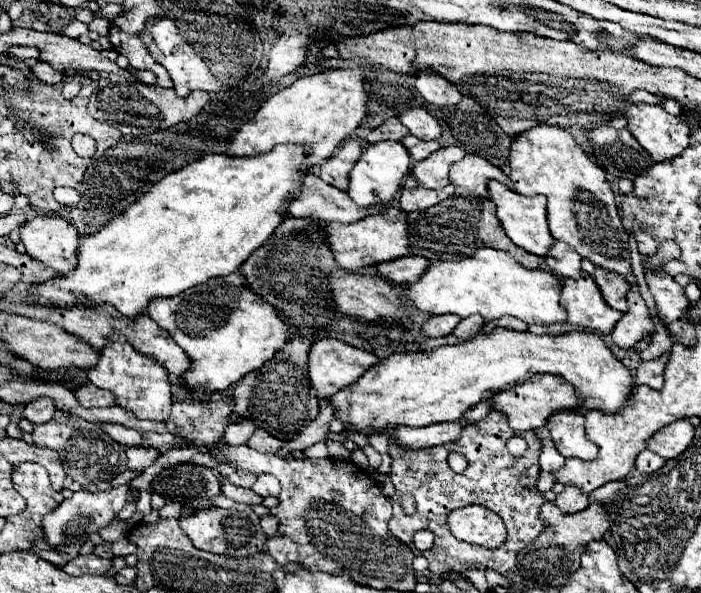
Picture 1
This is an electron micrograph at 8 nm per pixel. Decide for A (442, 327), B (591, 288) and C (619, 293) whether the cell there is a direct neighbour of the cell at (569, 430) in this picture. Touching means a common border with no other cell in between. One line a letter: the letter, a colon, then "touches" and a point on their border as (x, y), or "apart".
A: apart
B: apart
C: apart

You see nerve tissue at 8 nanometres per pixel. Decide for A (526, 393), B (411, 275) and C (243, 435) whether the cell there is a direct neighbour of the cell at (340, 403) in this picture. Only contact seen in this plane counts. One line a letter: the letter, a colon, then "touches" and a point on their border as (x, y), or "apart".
A: touches (543, 373)
B: apart
C: apart

